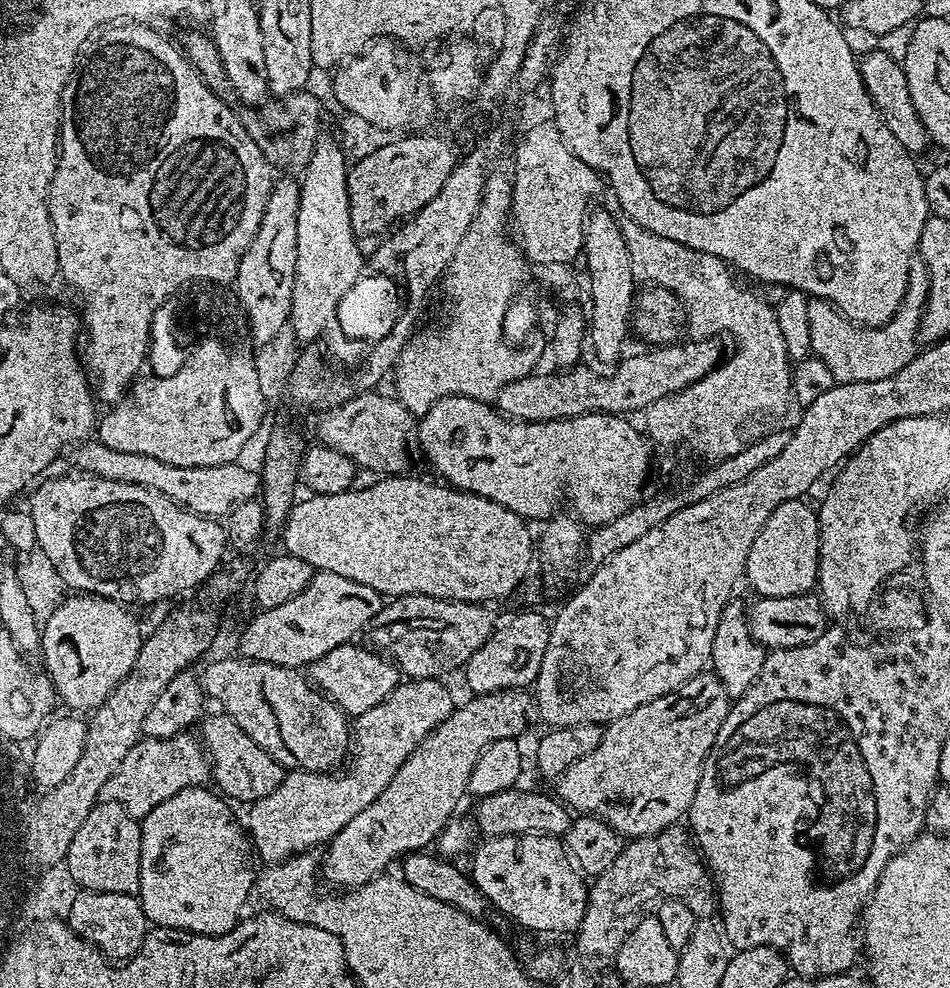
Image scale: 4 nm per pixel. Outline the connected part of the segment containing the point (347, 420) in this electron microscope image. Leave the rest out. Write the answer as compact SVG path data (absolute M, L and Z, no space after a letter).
M361 390L348 400L329 407L328 412L316 424L316 436L321 445L326 448L333 448L346 458L350 458L361 469L369 468L372 474L404 474L408 468L408 436L410 440L410 428L408 432L408 420L410 414L396 399L395 395L383 396L380 390Z

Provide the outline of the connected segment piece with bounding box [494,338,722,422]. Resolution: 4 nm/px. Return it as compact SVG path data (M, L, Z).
M688 338L685 344L673 342L659 346L649 347L648 352L640 352L637 356L625 355L611 369L609 376L599 376L597 369L577 366L567 370L556 370L553 376L523 376L514 382L506 382L494 397L494 407L501 416L508 416L512 420L529 420L530 422L546 422L547 420L566 420L569 416L583 416L585 412L611 412L613 414L632 414L637 410L648 407L650 402L658 402L658 398L664 398L682 390L686 385L693 384L710 374L717 364L721 363L720 348L712 338Z

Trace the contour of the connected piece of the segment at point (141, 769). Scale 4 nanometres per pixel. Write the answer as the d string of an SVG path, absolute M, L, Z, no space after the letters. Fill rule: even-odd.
M185 730L172 737L142 738L122 758L122 766L110 774L102 786L100 800L118 802L131 816L143 818L159 803L173 798L179 791L207 785L210 780L210 761L201 741Z

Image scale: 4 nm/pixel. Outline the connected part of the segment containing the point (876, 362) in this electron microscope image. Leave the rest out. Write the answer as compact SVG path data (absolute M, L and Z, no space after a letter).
M913 259L908 275L908 289L900 308L883 328L866 328L845 318L828 300L809 299L810 346L812 356L826 364L836 382L874 382L878 378L890 378L915 358L918 351L920 319L927 304L930 278L926 266Z

